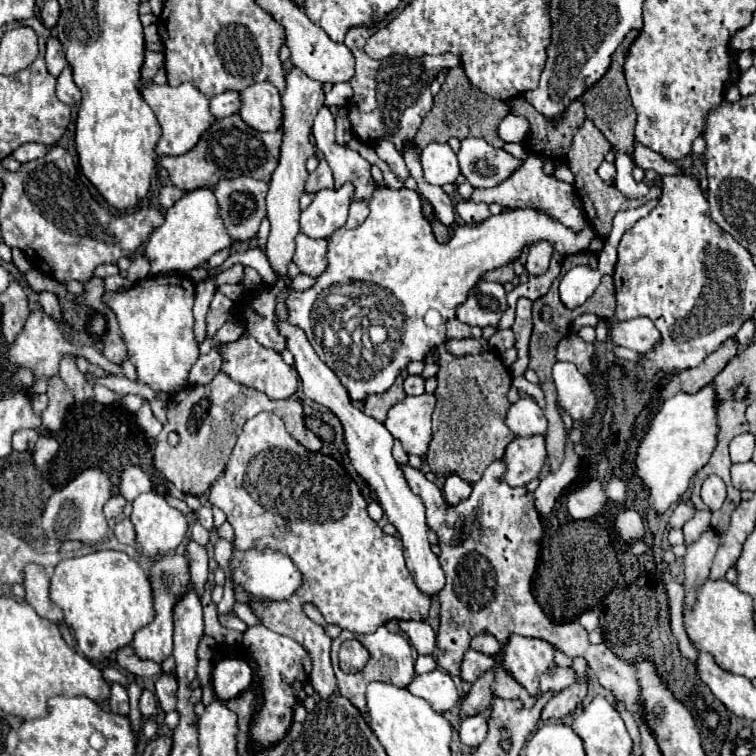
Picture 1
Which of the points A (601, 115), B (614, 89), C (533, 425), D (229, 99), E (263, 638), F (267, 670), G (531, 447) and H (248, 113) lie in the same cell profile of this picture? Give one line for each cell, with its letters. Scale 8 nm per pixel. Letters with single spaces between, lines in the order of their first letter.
A B
C
D
E F
G
H

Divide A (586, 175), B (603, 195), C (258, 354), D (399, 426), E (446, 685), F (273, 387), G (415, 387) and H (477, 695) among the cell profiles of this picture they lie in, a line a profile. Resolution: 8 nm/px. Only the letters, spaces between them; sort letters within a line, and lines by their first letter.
A B
C F
D
E
G
H

